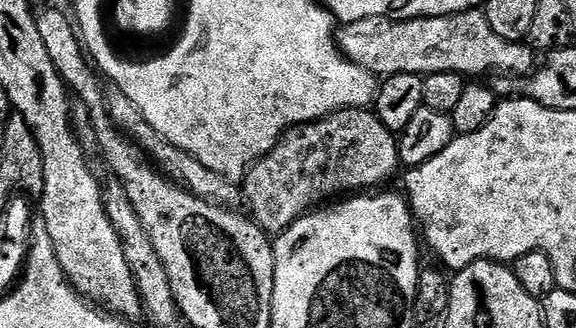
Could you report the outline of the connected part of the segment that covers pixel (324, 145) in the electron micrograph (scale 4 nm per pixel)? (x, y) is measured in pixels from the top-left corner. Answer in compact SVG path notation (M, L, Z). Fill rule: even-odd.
M371 109L339 110L327 114L313 122L291 128L280 137L274 149L259 158L248 170L242 183L242 198L250 211L250 217L265 234L279 236L286 228L294 225L298 219L313 210L343 199L345 196L355 196L361 192L372 192L383 182L388 182L395 176L400 165L400 143L397 135L391 134L378 120Z

